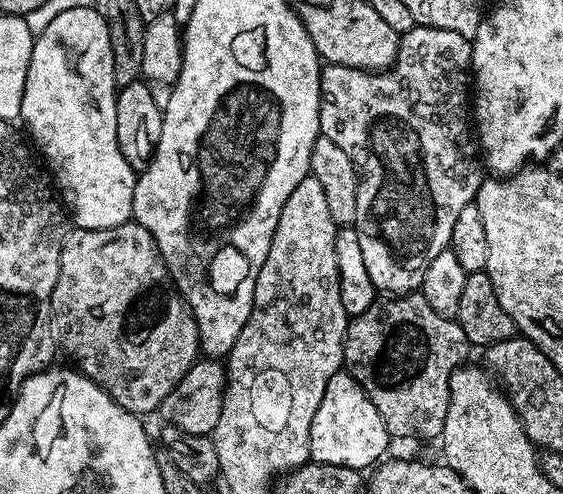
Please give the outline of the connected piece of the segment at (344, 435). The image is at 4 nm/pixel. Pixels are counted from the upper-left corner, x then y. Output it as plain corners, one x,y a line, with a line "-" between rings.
346,370
336,372
334,378
326,382
326,394
322,394
322,402
318,402
318,414
314,414
314,422
310,426
311,459
317,464
346,466
357,470
371,469
385,455
383,452
387,450
388,443
388,428
382,422
382,414
378,414
374,402
370,402
366,390
362,390
360,383

